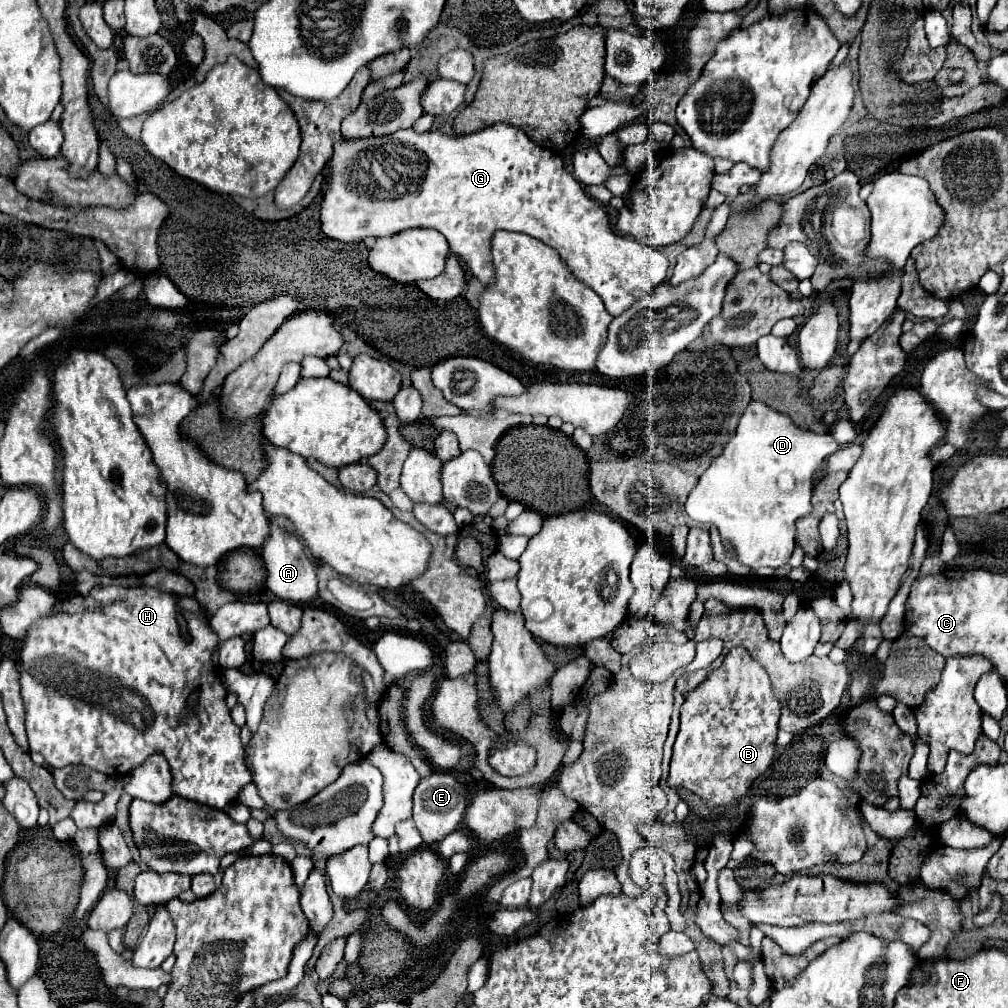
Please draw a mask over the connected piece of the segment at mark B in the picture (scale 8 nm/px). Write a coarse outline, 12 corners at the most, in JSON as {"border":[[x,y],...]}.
{"border":[[731,648],[681,706],[675,790],[731,804],[773,760],[781,706]]}

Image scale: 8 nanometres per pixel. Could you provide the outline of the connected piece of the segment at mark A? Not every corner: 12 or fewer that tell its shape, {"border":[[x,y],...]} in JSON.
{"border":[[271,524],[267,588],[293,604],[317,596],[301,540]]}

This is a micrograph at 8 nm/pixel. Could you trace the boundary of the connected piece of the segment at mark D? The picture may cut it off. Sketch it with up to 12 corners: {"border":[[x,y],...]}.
{"border":[[751,402],[685,512],[779,568],[835,440]]}

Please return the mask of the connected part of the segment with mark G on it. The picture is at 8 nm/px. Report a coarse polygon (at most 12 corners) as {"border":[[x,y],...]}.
{"border":[[511,124],[341,138],[321,230],[435,228],[485,288],[497,230],[611,316],[667,276]]}

